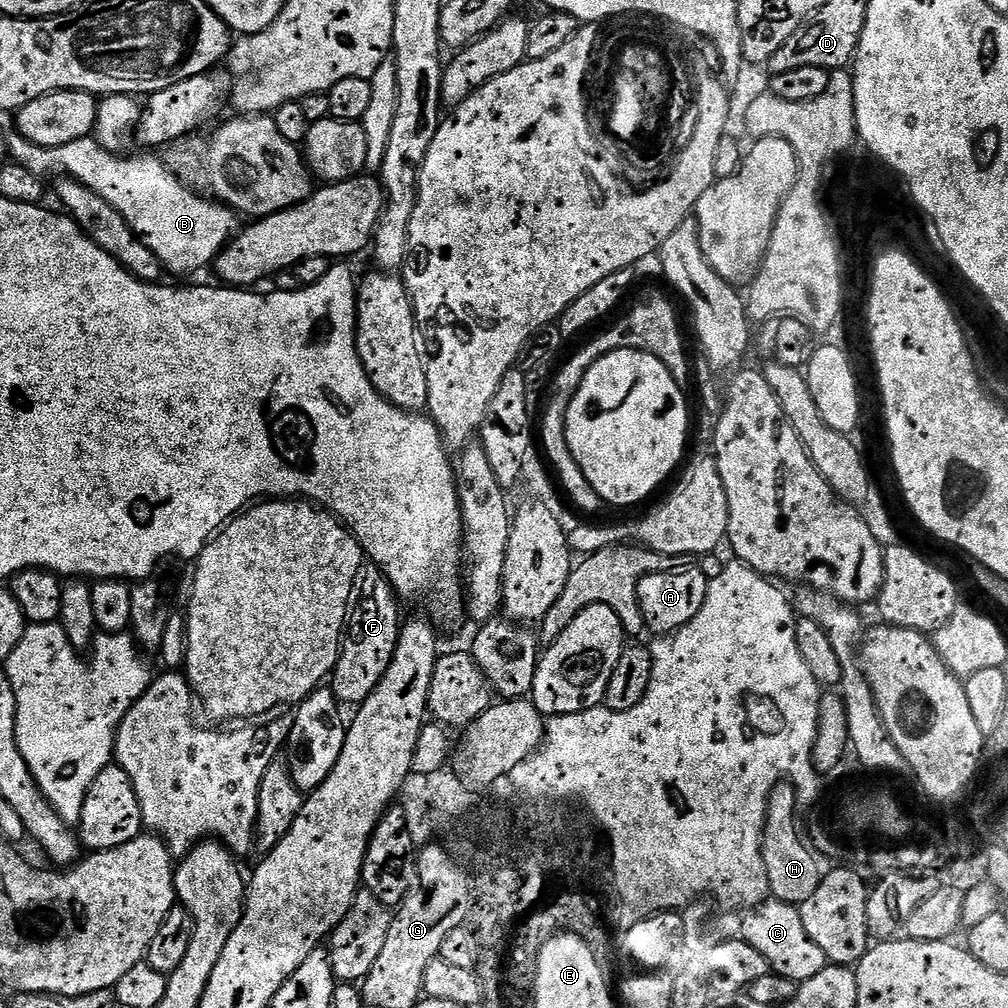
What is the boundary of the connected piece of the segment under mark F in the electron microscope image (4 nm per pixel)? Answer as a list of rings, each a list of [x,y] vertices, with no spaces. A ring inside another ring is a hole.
[[[365,566],[356,579],[354,599],[348,609],[346,631],[340,645],[340,657],[332,669],[332,692],[344,704],[358,706],[382,682],[390,662],[394,658],[396,643],[400,641],[402,615],[392,583],[375,566]]]

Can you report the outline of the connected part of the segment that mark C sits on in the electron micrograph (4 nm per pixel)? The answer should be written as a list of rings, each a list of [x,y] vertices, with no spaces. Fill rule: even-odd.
[[[773,898],[757,904],[744,916],[742,938],[750,946],[754,946],[754,950],[758,950],[762,958],[766,958],[769,969],[782,978],[803,982],[814,978],[814,974],[821,972],[830,963],[826,954],[822,954],[818,942],[814,942],[814,938],[806,934],[806,926],[802,926],[800,910],[795,904]]]

